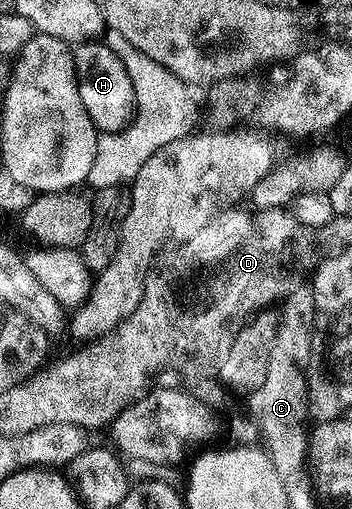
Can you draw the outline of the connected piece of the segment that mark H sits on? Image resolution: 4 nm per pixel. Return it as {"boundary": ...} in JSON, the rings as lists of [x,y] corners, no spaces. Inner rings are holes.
{"boundary":[[[88,41],[76,45],[73,50],[74,68],[78,76],[78,93],[90,120],[100,133],[125,131],[134,120],[135,95],[124,63],[110,45],[100,41]]]}

